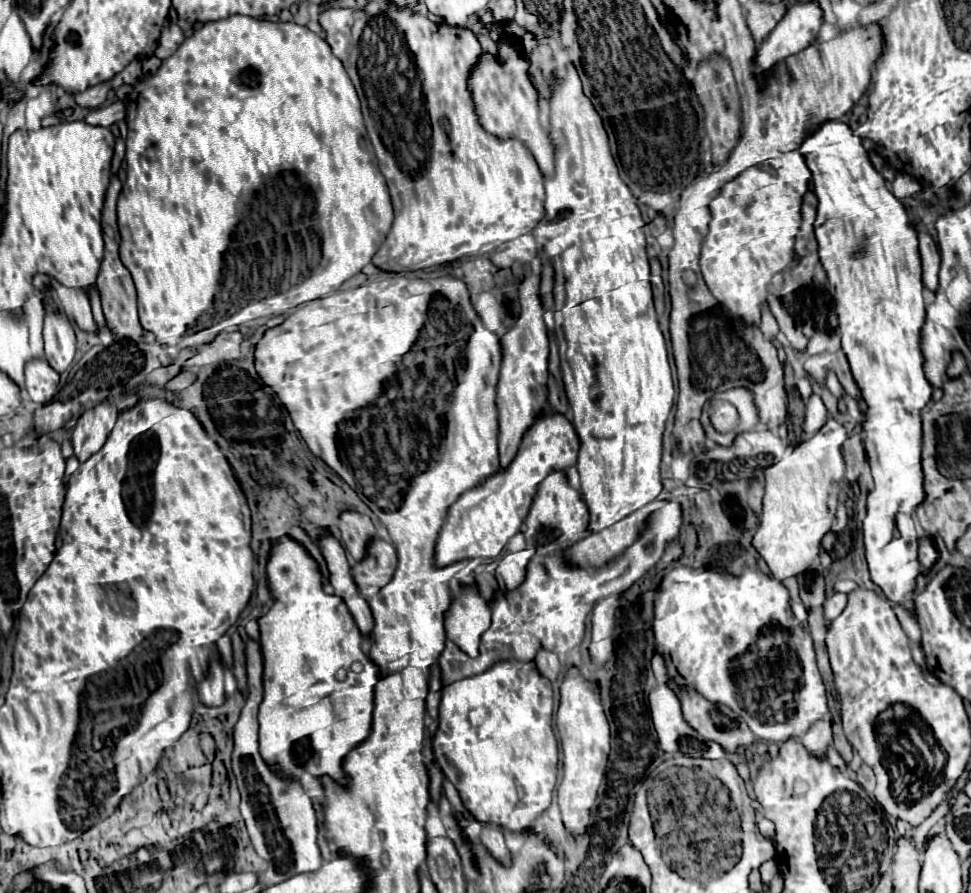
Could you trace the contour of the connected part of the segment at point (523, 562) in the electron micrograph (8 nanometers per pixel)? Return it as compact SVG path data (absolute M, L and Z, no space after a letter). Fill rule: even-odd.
M526 548L526 550L520 550L520 552L510 552L498 562L496 580L498 580L502 590L514 590L522 584L526 566L528 566L532 556L534 556L534 550Z

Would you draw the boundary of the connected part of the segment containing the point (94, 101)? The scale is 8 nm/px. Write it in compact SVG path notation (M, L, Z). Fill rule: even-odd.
M102 82L102 84L96 84L96 86L76 94L74 100L82 108L98 108L106 100L106 94L108 94L108 82Z

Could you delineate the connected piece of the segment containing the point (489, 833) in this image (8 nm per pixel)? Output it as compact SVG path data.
M482 826L482 832L480 832L480 840L482 840L482 844L486 846L486 850L498 860L498 862L502 862L502 864L510 864L510 852L508 852L508 848L506 848L506 844L504 844L504 836L502 836L502 832L496 828L496 826Z

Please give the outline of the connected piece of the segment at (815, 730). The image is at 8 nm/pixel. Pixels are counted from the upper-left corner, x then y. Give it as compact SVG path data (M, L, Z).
M826 720L816 722L810 730L802 736L802 744L818 758L826 758L826 750L832 744L832 726Z

